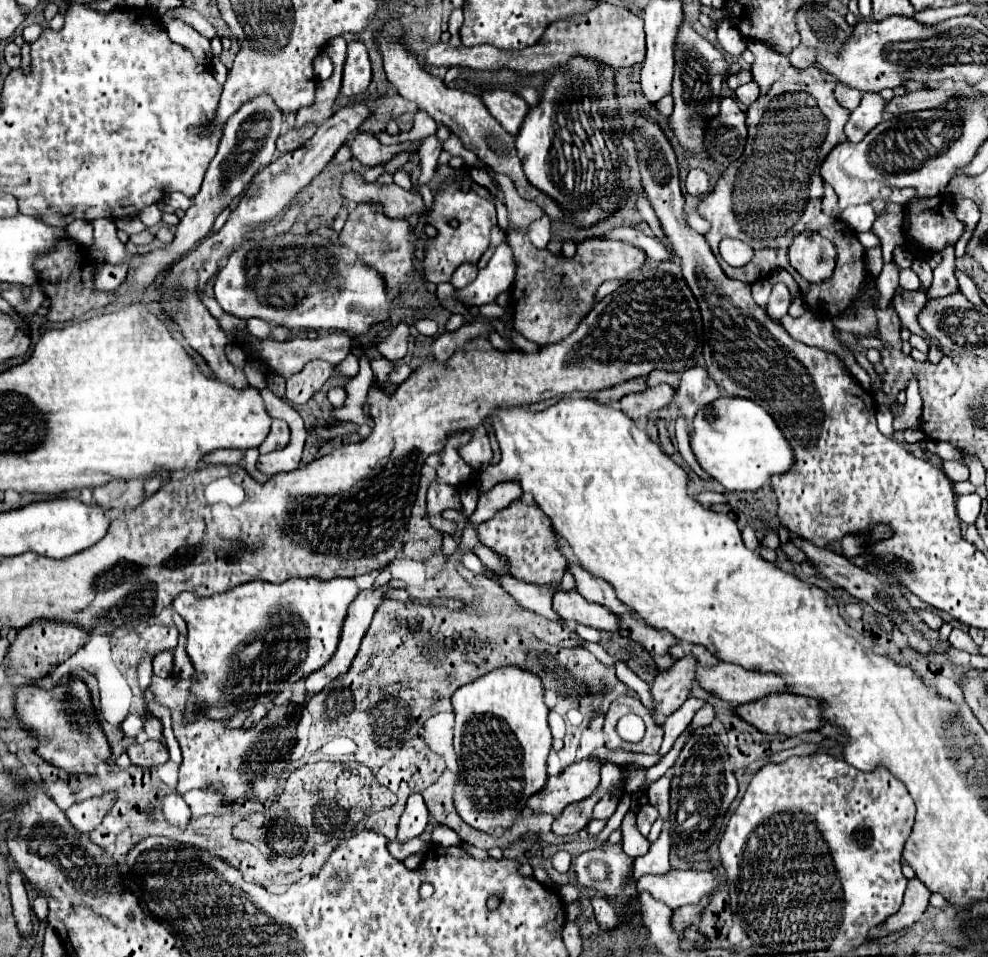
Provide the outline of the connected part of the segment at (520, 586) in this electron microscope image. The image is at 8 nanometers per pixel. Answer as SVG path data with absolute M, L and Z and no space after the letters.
M485 567L487 573L495 575L501 583L501 587L513 595L513 599L525 607L525 609L531 609L543 617L547 617L549 620L561 621L563 625L566 625L567 622L564 621L551 609L551 597L553 597L553 589L551 587L539 587L539 585L531 585L531 583L523 583L523 581L517 581L509 575L501 575L501 573L495 573L491 571L489 567Z

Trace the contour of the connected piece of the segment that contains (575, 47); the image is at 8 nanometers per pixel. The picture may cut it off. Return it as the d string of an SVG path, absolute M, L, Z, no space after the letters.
M599 3L591 13L585 13L583 17L575 17L575 21L555 21L551 23L543 37L521 51L501 51L493 45L479 45L479 47L465 47L459 39L460 28L464 22L462 8L453 10L449 18L449 43L443 45L431 45L423 49L423 57L427 63L439 67L469 67L479 71L491 71L491 69L515 69L517 73L541 73L551 71L559 65L565 65L571 57L583 55L589 59L597 59L601 63L607 63L611 67L633 67L635 63L643 63L645 57L645 33L643 33L643 19L639 19L635 13L631 13L625 7L617 7L611 3Z

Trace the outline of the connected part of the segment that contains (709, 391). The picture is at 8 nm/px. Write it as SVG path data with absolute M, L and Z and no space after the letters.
M691 367L681 375L681 385L679 391L675 393L675 401L679 405L679 411L685 415L685 419L691 423L695 413L721 397L719 385L711 381L709 373L705 367Z

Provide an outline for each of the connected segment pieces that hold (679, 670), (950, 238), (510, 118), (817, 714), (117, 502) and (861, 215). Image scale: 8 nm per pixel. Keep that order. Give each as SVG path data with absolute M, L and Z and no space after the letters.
M687 655L679 659L673 667L657 673L651 695L653 695L653 721L661 727L665 719L675 713L687 699L687 693L695 677L695 657Z
M947 195L915 199L905 205L905 237L919 243L923 251L941 251L963 235L963 223L957 221Z
M507 89L483 91L481 99L485 107L491 111L491 115L507 129L507 133L515 137L519 133L523 117L529 111L529 105L517 93L511 93Z
M771 693L769 697L761 697L759 701L753 703L743 703L737 705L735 711L743 721L759 729L761 733L781 733L781 735L799 735L805 731L817 731L823 721L821 721L821 703L809 697L793 695L793 693Z
M143 479L107 481L107 485L93 489L93 497L95 497L99 507L129 511L129 509L137 507L139 503L143 503L143 499L145 499Z
M853 205L853 207L847 207L843 213L841 213L841 219L853 229L853 231L871 231L871 225L875 223L877 219L877 213L873 211L871 205Z

